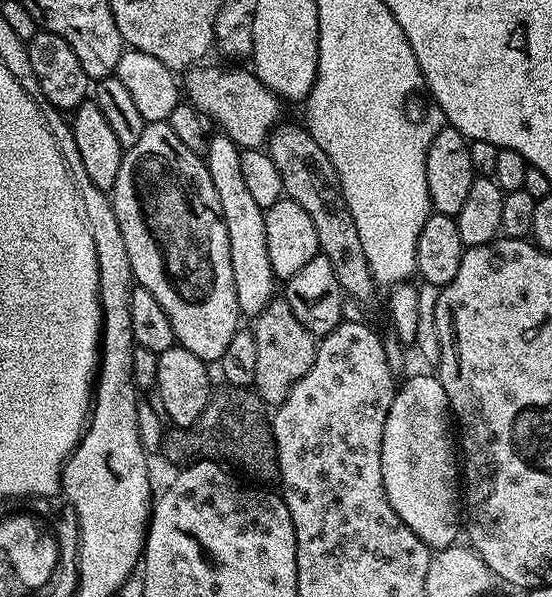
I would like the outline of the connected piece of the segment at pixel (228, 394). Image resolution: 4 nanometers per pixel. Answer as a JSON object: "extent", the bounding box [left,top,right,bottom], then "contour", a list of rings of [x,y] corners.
{"extent":[165,387,281,483],"contour":[[[224,387],[210,396],[203,415],[193,425],[184,429],[181,427],[170,428],[170,433],[165,437],[165,457],[173,461],[176,457],[189,457],[193,461],[215,461],[218,465],[253,483],[276,482],[281,472],[277,466],[277,448],[273,438],[273,426],[271,424],[271,413],[264,401],[261,400],[256,391],[249,387]]]}

